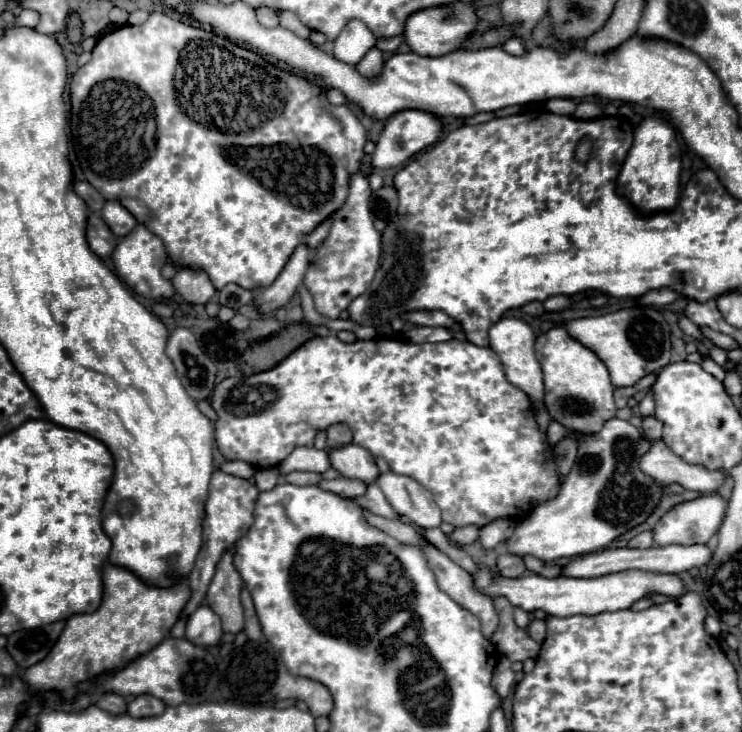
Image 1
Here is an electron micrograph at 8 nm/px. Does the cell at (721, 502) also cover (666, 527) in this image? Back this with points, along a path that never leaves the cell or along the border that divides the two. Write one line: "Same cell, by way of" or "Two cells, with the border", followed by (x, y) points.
Same cell, by way of (693, 514)

